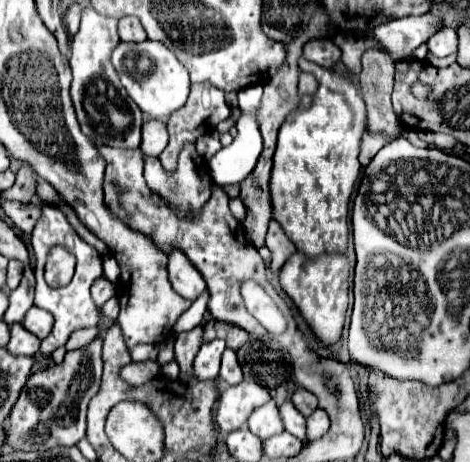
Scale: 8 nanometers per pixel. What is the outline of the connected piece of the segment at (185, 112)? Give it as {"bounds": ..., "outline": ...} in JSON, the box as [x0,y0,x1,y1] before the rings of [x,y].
{"bounds":[159,82,231,170],"outline":[[[197,82],[197,84],[191,84],[191,94],[189,94],[189,100],[183,108],[175,110],[175,114],[171,114],[171,118],[167,120],[167,130],[169,130],[169,144],[167,148],[161,152],[159,160],[161,164],[167,168],[167,170],[173,170],[175,164],[177,164],[177,156],[181,152],[181,148],[187,144],[187,142],[195,142],[199,136],[203,134],[209,134],[217,128],[217,124],[221,120],[227,120],[231,116],[231,108],[227,106],[225,102],[225,92],[211,86],[209,82]]]}

